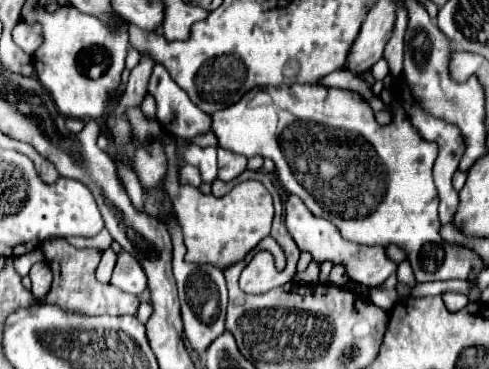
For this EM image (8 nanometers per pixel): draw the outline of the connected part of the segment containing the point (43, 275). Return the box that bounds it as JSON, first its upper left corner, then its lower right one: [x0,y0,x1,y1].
[29,262,52,298]

